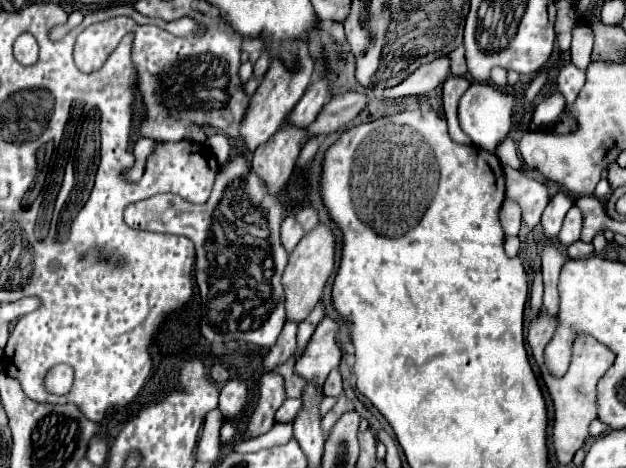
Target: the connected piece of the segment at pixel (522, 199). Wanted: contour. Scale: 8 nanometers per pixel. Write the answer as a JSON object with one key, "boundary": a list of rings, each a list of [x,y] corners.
{"boundary":[[[503,169],[505,177],[505,195],[514,199],[522,207],[522,221],[528,229],[534,229],[540,223],[542,211],[546,209],[550,195],[546,185],[540,181],[528,179],[517,170]]]}

